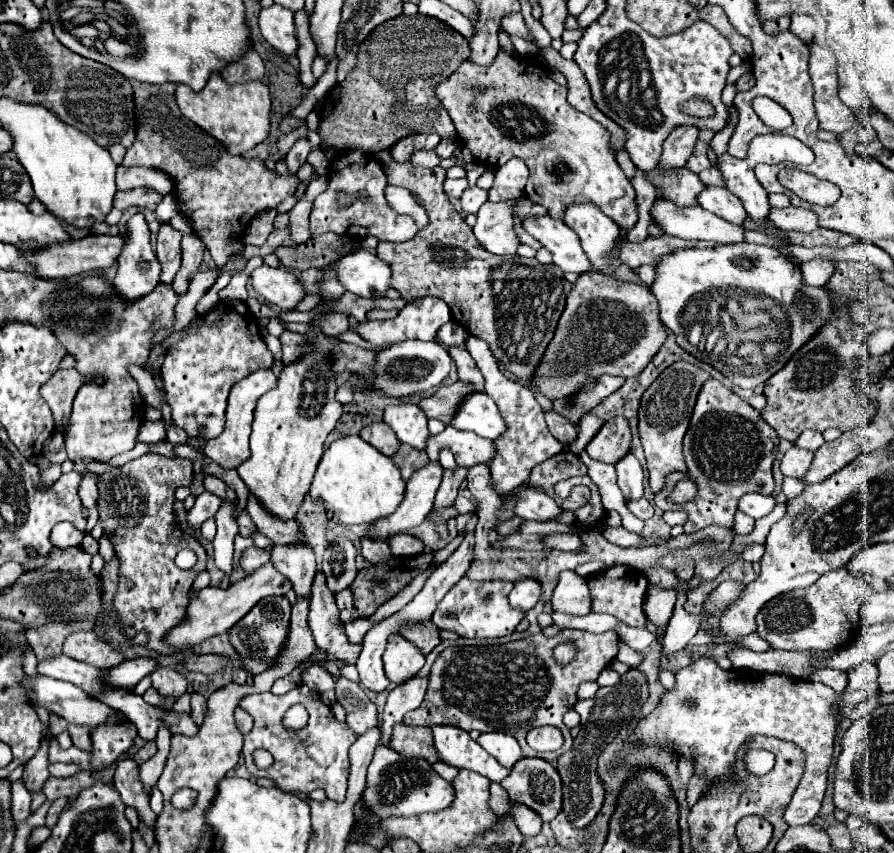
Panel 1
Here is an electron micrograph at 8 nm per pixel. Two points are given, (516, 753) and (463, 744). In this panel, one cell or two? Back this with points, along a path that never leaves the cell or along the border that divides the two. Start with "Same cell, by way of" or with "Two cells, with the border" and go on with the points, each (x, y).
Two cells, with the border (477, 740), (478, 744), (488, 754), (494, 756), (502, 766), (511, 769)

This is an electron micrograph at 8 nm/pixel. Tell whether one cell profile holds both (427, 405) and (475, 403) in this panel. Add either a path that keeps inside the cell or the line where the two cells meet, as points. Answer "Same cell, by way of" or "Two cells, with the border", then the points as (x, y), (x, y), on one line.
Two cells, with the border (451, 425), (453, 413), (457, 411), (457, 405), (460, 405), (461, 401), (464, 401), (464, 397), (469, 395), (469, 393), (476, 393), (477, 391)

